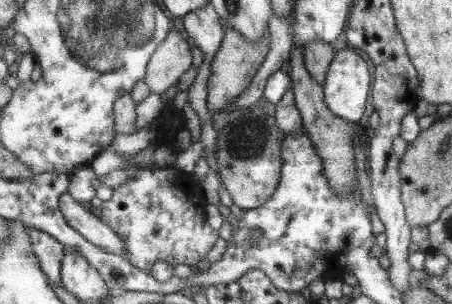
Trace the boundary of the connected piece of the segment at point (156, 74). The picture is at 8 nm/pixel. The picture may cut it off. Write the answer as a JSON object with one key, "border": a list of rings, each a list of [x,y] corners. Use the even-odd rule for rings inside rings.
{"border":[[[178,26],[169,30],[167,37],[151,55],[142,80],[149,86],[150,93],[162,94],[178,83],[179,77],[197,62],[196,51],[189,47]]]}

